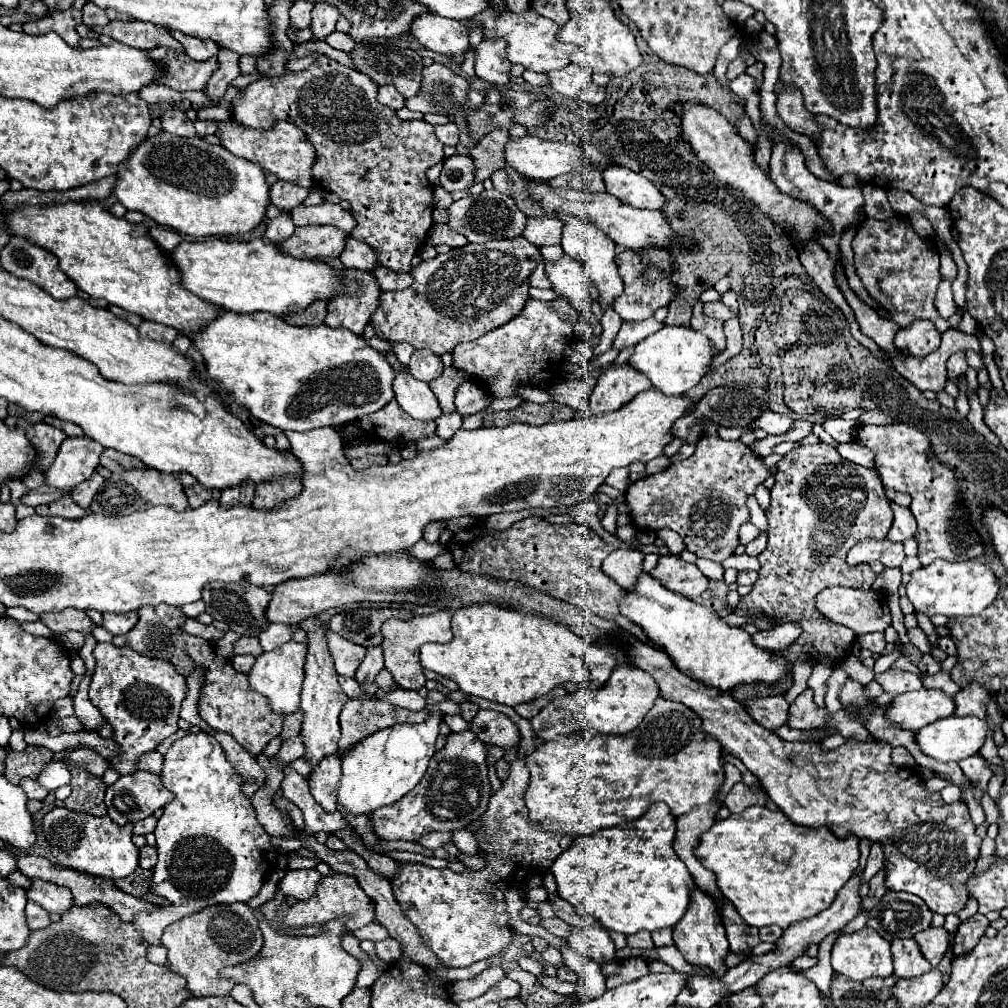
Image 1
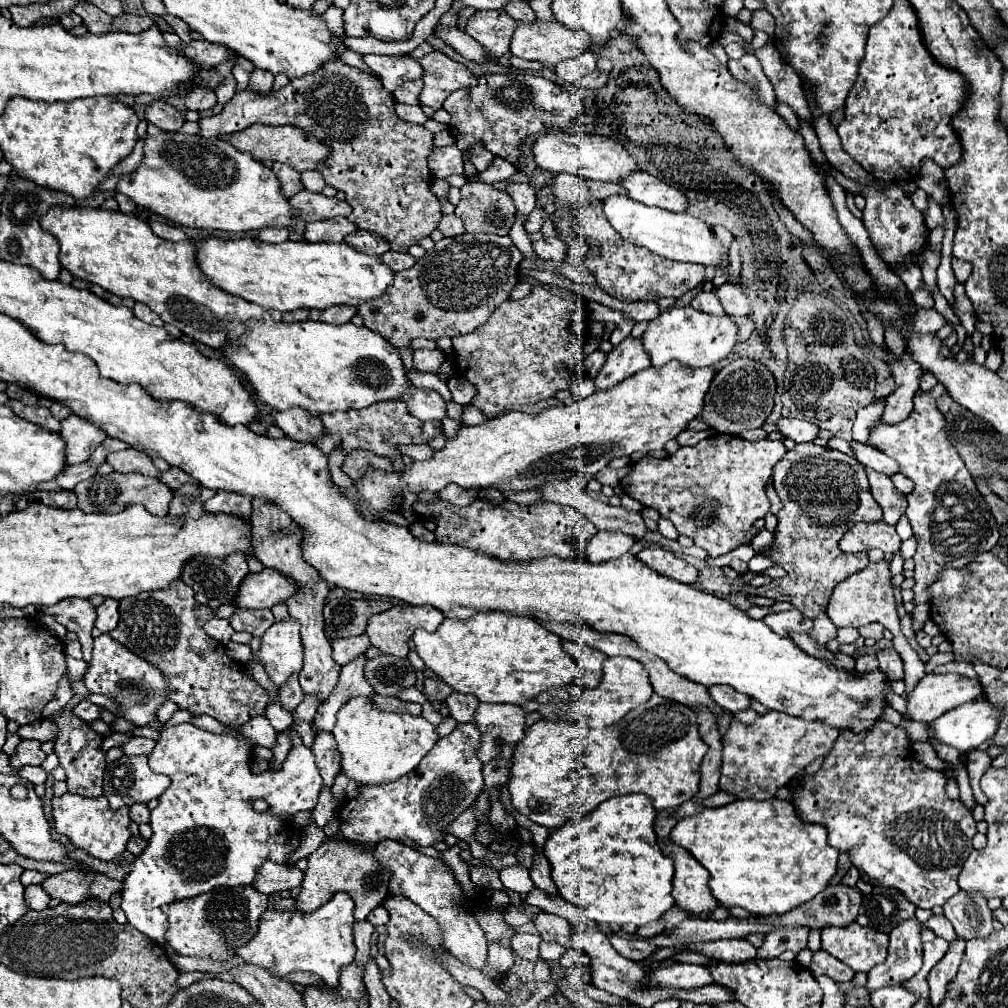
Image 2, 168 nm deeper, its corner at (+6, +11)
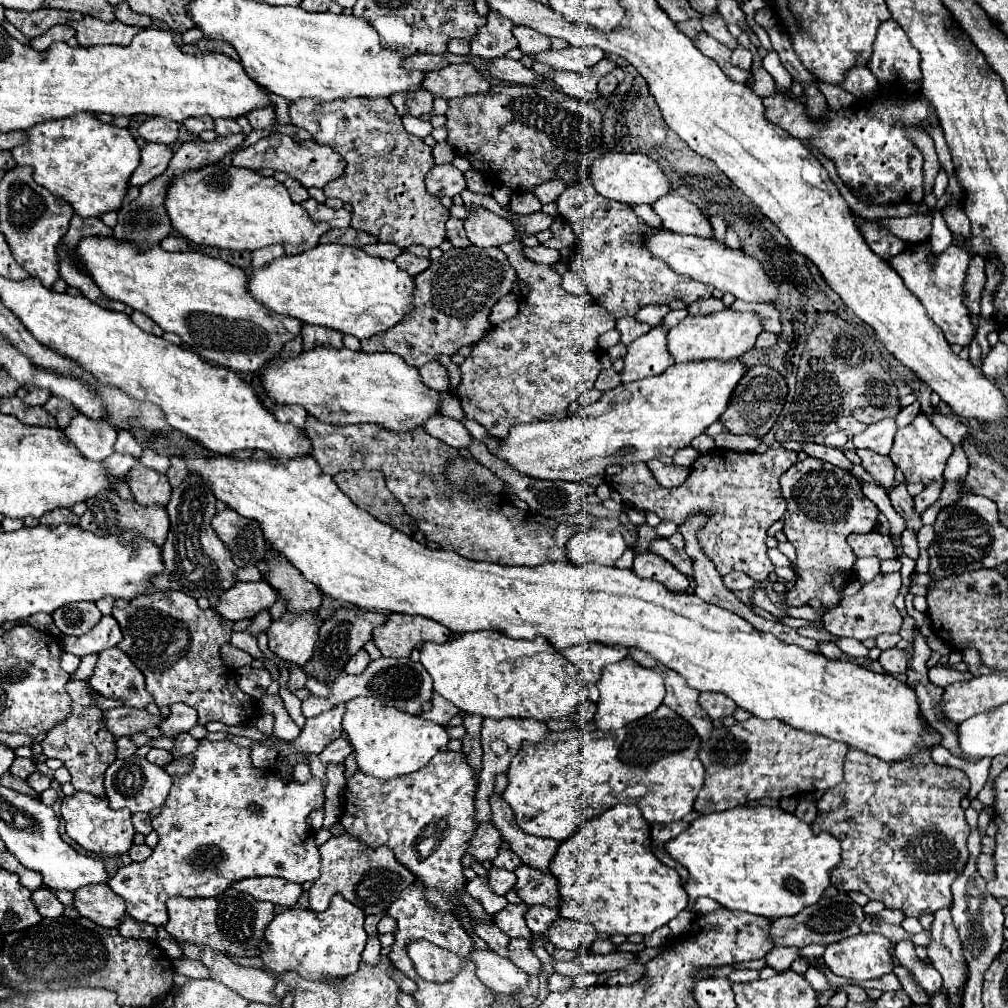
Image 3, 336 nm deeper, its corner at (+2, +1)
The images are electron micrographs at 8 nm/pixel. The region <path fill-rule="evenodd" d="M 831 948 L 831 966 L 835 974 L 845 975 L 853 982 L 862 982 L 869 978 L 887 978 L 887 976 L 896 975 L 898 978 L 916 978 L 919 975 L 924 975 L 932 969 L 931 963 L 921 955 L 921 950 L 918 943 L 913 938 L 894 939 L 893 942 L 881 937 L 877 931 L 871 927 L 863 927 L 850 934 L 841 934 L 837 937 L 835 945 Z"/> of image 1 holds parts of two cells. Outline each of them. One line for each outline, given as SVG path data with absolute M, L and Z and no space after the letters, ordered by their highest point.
M863 927L850 934L841 934L831 948L831 966L835 974L845 975L853 982L862 982L869 978L887 978L894 975L893 956L890 941L881 937L871 927Z
M913 938L894 939L890 942L894 975L898 978L916 978L932 969L931 963L921 955L918 943Z

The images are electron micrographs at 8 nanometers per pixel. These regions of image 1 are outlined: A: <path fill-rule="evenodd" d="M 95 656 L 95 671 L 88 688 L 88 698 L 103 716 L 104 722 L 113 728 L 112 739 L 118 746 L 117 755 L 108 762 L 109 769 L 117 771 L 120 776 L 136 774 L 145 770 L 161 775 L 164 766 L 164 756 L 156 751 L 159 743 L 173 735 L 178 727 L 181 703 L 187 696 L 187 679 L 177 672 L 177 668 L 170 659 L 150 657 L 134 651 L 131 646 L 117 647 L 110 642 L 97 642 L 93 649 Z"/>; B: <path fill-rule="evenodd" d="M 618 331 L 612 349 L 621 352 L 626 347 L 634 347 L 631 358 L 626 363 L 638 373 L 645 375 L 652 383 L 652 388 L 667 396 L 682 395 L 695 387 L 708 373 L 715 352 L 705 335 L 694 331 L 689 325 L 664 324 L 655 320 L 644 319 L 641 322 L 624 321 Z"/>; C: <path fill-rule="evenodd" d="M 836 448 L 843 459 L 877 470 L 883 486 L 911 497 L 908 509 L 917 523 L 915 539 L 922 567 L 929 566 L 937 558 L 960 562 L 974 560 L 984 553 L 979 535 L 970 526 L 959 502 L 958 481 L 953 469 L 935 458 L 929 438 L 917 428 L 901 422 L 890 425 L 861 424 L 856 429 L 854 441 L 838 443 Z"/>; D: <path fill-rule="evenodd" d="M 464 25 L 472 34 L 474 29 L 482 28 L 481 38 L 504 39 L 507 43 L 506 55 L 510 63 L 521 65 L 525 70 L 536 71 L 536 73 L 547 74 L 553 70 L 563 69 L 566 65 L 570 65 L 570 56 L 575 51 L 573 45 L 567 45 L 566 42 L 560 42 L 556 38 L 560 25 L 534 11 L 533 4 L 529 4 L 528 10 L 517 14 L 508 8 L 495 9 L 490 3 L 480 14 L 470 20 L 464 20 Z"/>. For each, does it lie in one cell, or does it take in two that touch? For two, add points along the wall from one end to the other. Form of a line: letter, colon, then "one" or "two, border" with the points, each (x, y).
A: two, border (155, 751), (145, 752), (137, 760), (137, 765), (140, 769)
B: two, border (664, 324), (659, 330), (649, 334), (633, 346)
C: two, border (854, 439), (873, 453), (873, 466)
D: one

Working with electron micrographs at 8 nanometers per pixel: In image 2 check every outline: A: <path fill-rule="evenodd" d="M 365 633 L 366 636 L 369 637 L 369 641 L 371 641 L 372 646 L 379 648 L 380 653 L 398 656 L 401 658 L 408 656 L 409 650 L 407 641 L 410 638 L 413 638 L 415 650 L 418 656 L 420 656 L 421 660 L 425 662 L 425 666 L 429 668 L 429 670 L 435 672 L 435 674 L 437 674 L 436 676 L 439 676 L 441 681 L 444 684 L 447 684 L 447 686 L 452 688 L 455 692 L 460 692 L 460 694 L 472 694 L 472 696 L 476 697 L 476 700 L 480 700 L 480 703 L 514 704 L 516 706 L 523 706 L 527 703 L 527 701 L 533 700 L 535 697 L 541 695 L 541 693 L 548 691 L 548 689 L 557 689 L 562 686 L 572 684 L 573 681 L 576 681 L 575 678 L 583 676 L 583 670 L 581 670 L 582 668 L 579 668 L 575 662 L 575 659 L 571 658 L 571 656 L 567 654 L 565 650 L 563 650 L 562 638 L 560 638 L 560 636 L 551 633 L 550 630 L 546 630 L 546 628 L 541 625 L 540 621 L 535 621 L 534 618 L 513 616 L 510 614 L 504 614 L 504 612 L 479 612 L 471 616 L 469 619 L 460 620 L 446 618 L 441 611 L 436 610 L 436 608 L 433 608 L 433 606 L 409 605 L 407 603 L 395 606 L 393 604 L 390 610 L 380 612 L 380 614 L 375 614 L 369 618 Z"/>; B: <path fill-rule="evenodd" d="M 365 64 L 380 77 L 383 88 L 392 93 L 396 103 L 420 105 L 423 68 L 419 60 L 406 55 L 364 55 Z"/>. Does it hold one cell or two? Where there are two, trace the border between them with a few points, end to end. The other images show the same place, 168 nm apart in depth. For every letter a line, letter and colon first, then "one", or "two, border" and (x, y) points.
A: two, border (445, 617), (432, 632), (418, 628), (411, 635), (412, 637)
B: two, border (420, 79), (407, 79), (392, 93)

